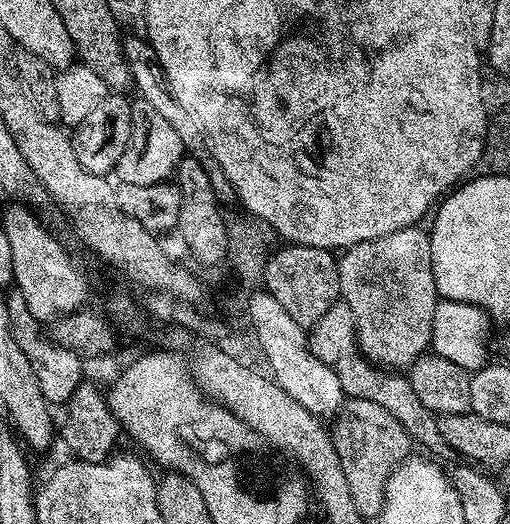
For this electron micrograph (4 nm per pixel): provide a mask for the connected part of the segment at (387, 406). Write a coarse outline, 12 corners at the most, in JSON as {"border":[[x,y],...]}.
{"border":[[337,300],[309,329],[312,354],[347,397],[388,410],[429,455],[447,455],[438,416],[409,375],[370,363]]}

